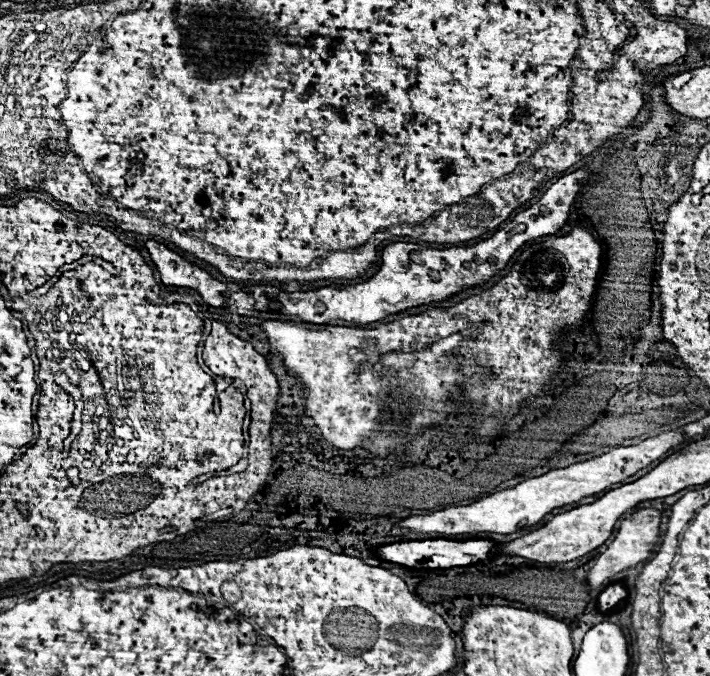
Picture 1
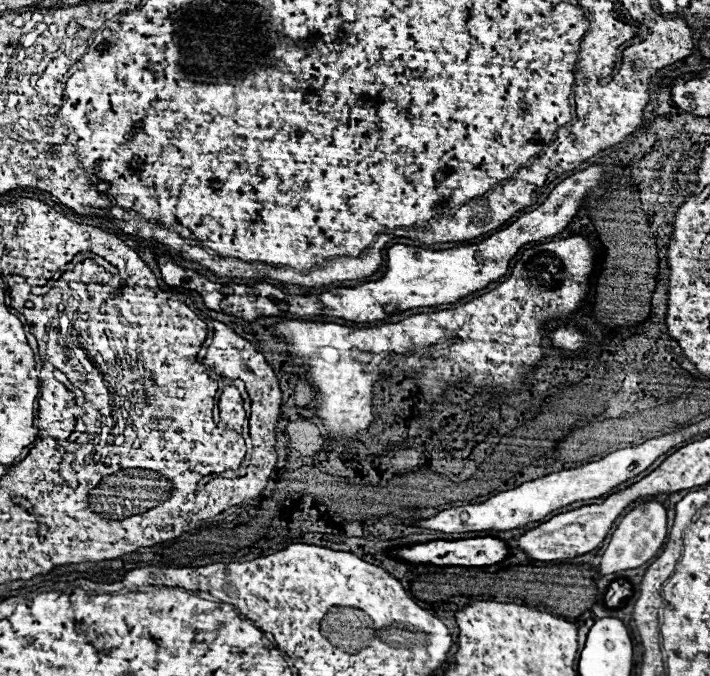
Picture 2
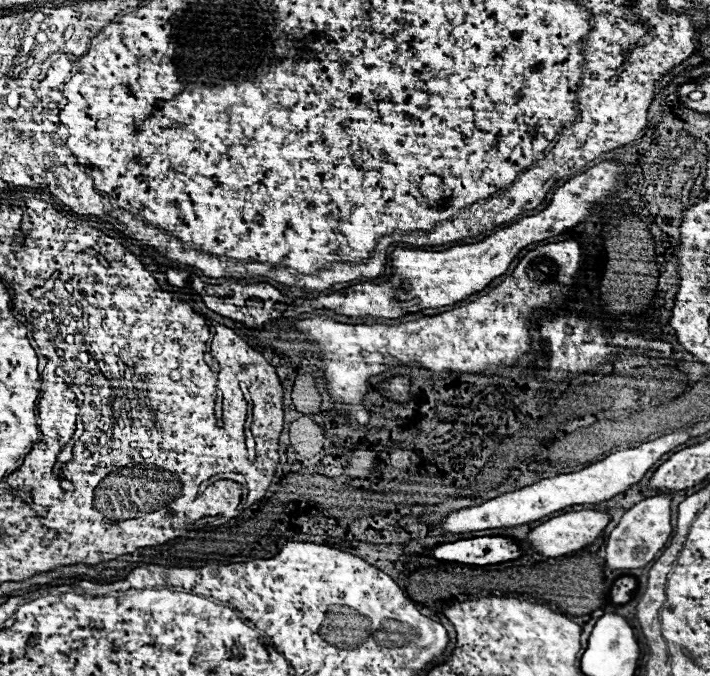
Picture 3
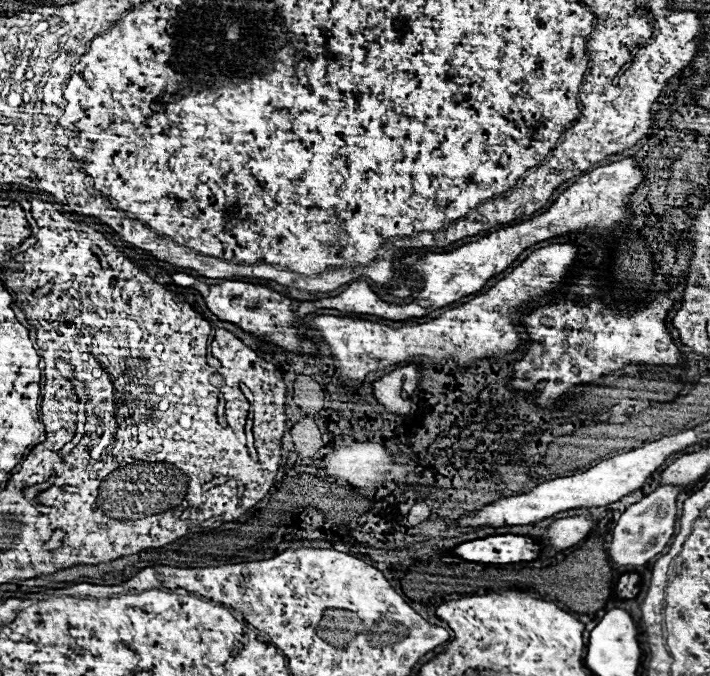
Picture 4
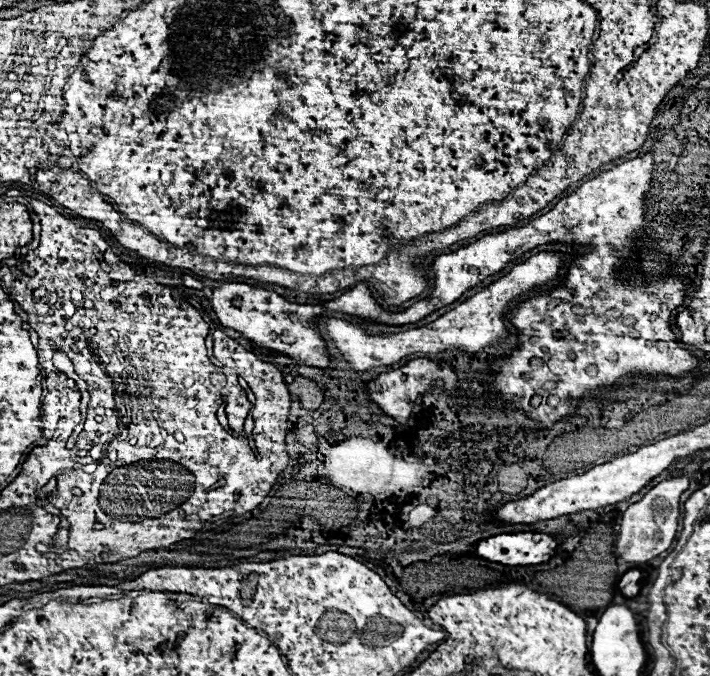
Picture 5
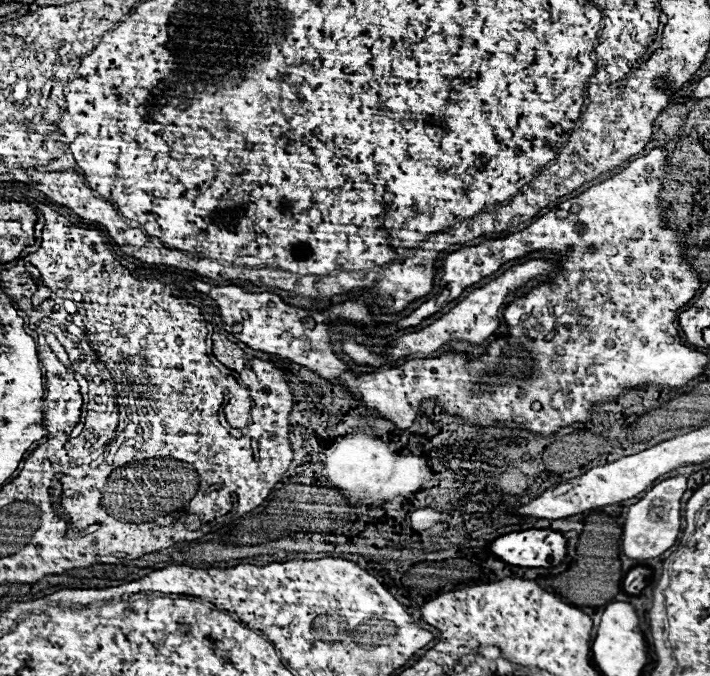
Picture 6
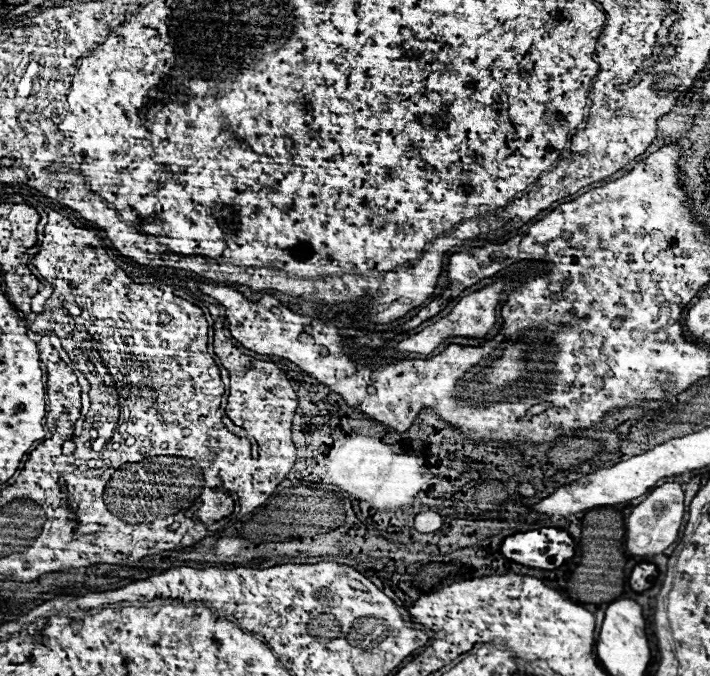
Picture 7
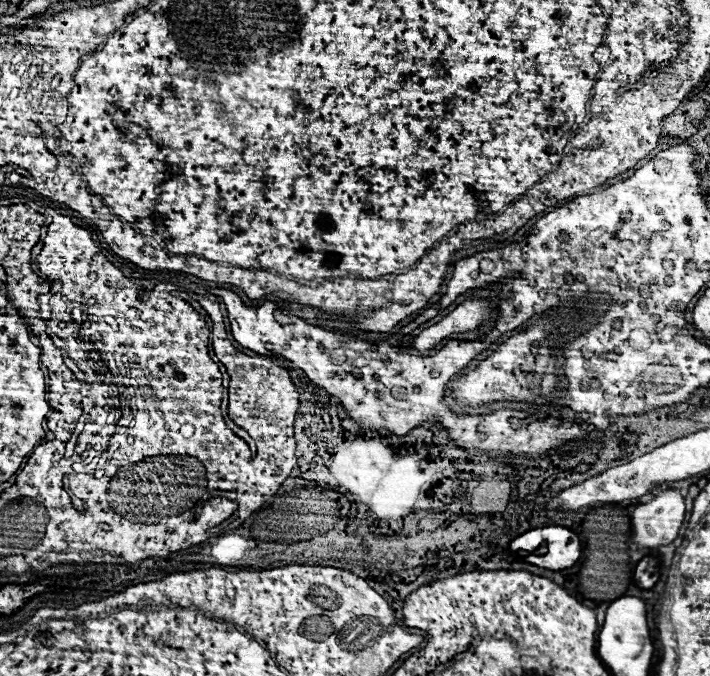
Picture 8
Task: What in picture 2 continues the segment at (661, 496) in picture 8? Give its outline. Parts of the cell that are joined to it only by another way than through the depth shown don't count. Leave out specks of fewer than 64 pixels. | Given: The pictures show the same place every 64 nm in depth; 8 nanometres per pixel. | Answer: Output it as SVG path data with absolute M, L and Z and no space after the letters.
M652 500L652 502L644 502L640 506L636 506L632 512L628 512L622 522L618 524L616 532L612 534L612 540L606 548L606 552L602 554L602 562L598 566L598 576L596 580L620 572L620 570L632 570L638 568L642 564L646 564L650 558L656 556L656 552L662 548L664 540L666 540L666 508Z

